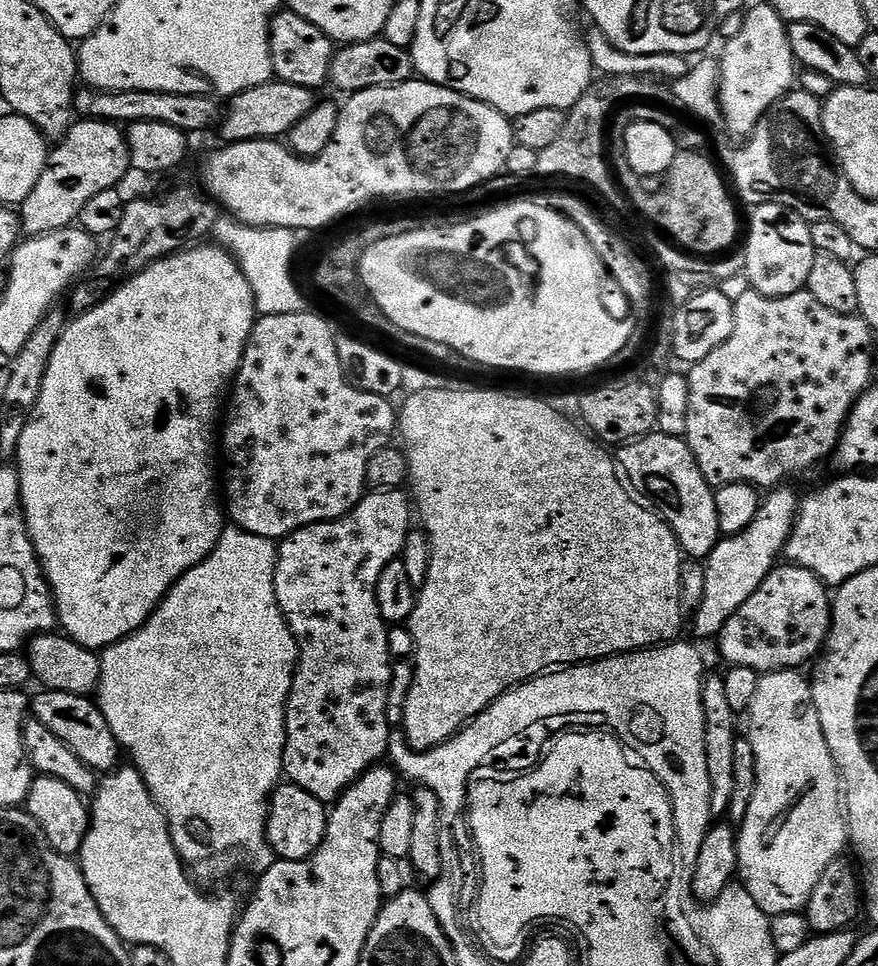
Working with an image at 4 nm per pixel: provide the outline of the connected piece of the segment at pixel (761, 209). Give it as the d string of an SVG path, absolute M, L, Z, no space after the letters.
M757 204L751 209L752 225L747 225L748 245L743 249L746 254L744 272L748 277L751 291L760 292L763 296L785 296L807 289L810 272L817 258L817 251L812 244L812 224L794 210L781 204Z

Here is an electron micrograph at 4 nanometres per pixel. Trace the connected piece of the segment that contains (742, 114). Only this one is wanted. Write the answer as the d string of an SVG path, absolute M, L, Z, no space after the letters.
M766 2L753 3L744 12L742 30L735 38L730 38L723 45L724 53L719 53L718 59L721 66L719 99L723 112L723 123L726 128L736 136L747 138L758 126L760 119L767 114L775 104L793 91L798 80L798 65L794 54L790 50L790 38L788 37L788 24L778 9Z

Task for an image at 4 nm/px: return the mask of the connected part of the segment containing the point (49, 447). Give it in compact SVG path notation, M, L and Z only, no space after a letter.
M223 246L208 247L185 248L155 261L143 272L128 277L96 308L84 315L77 315L73 324L71 321L65 327L54 346L46 378L42 382L42 394L25 423L22 438L16 447L14 464L20 473L24 517L40 565L44 568L44 577L52 587L59 627L84 648L103 650L138 631L160 607L168 591L191 568L198 566L213 552L221 534L226 531L226 512L221 497L220 500L216 497L218 425L222 420L220 403L223 400L225 403L226 393L236 379L236 372L244 357L244 347L258 313L252 287L237 264L236 257Z

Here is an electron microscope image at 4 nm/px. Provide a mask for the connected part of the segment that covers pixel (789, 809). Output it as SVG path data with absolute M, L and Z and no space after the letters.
M796 670L761 675L758 694L754 694L754 702L746 713L746 739L754 746L756 759L756 789L744 823L738 828L738 880L770 918L804 912L822 874L845 855L844 847L847 849L850 844L846 812L842 807L840 773L836 770L830 746L826 746L822 722L818 722L811 683L800 675Z

